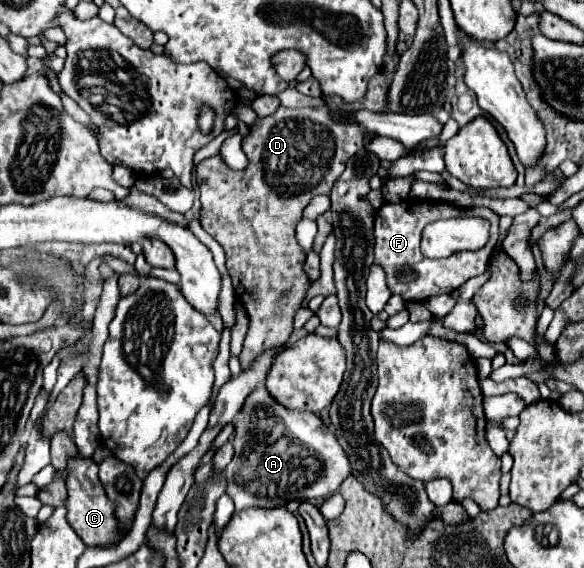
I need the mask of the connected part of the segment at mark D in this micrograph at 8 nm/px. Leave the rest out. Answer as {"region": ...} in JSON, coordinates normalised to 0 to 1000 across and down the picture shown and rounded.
{"region":[[[481,187],[471,201],[440,208],[437,218],[426,222],[426,236],[416,243],[416,268],[426,282],[420,299],[396,299],[378,275],[354,278],[341,289],[337,327],[344,335],[348,363],[344,398],[382,433],[389,451],[389,475],[402,504],[402,521],[413,528],[426,556],[426,585],[416,606],[416,620],[409,627],[413,651],[426,651],[443,623],[488,606],[495,588],[502,585],[502,556],[533,504],[526,482],[519,479],[522,444],[505,423],[505,398],[515,387],[519,366],[533,356],[533,349],[546,342],[563,342],[594,282],[622,264],[622,239],[625,236],[611,218],[574,215],[563,204],[560,190]]]}

